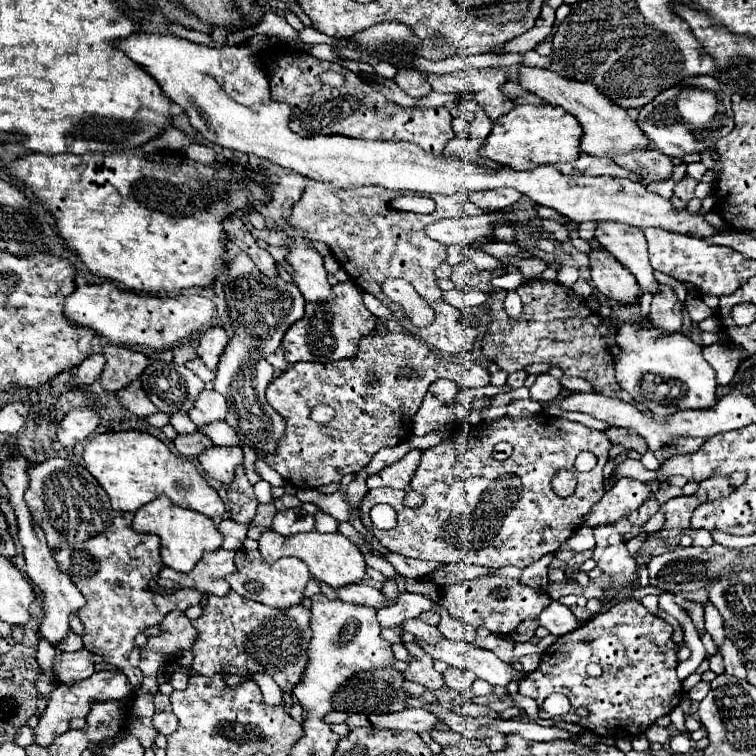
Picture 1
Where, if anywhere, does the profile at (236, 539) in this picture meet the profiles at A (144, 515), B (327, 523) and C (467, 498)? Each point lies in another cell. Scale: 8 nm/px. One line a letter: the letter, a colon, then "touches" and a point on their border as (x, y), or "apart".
A: touches (221, 535)
B: apart
C: apart

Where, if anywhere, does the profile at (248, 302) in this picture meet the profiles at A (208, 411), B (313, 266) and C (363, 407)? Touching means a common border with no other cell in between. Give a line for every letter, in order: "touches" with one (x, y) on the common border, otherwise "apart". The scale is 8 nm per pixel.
A: touches (225, 401)
B: touches (300, 291)
C: touches (277, 413)

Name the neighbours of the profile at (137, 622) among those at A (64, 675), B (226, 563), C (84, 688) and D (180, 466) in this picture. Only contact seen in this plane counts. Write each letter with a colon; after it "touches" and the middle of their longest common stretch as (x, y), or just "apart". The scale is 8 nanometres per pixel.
A: touches (89, 650)
B: touches (192, 588)
C: touches (126, 677)
D: touches (104, 490)

